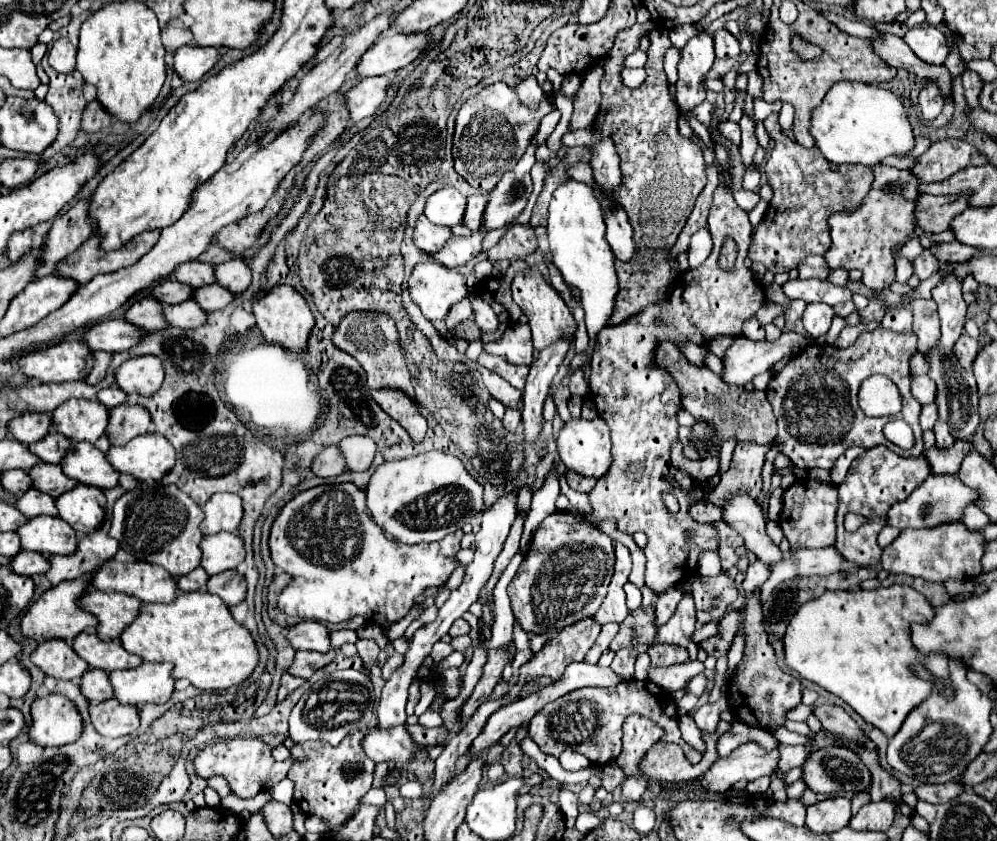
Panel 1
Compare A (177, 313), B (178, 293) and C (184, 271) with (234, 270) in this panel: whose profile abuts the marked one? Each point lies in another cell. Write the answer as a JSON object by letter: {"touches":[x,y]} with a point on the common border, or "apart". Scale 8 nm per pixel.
{"A":"apart","B":"apart","C":{"touches":[213,274]}}

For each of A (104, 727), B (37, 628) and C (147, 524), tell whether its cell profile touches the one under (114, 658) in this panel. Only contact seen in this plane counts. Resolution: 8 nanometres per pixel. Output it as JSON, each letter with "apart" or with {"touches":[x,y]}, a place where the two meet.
{"A":"apart","B":{"touches":[83,630]},"C":"apart"}

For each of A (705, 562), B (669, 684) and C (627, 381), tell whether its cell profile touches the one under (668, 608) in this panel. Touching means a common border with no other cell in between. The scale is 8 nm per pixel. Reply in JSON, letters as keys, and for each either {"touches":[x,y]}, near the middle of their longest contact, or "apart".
{"A":"apart","B":"apart","C":{"touches":[668,588]}}

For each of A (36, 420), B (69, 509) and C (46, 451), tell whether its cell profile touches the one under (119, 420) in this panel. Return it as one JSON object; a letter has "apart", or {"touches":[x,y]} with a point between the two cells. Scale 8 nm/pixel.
{"A":"apart","B":"apart","C":"apart"}

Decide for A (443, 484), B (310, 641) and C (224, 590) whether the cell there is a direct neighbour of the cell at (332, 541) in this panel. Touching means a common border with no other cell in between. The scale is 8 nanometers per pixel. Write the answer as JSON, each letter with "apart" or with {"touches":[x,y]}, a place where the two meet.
{"A":{"touches":[393,538]},"B":{"touches":[309,619]},"C":"apart"}

